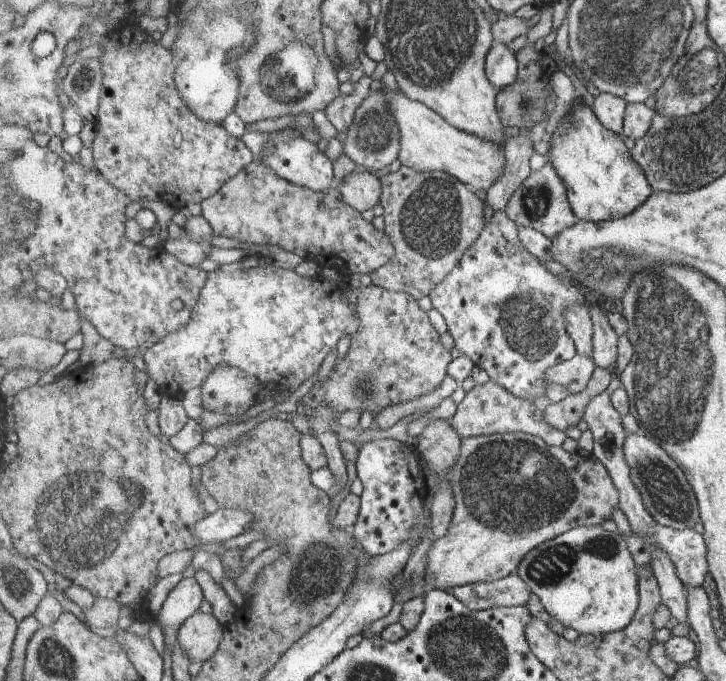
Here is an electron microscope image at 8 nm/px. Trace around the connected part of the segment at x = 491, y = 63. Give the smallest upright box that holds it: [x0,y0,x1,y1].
[485,43,519,90]

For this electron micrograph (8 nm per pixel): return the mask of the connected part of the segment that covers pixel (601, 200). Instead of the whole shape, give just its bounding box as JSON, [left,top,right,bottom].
[548,97,653,223]

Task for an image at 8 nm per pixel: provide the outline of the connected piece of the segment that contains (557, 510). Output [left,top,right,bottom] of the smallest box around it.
[427,432,620,591]

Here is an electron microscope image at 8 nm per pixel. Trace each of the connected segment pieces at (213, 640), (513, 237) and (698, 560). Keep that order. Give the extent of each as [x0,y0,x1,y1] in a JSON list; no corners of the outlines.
[[177,611,224,662],[430,211,585,401],[626,523,710,587]]

